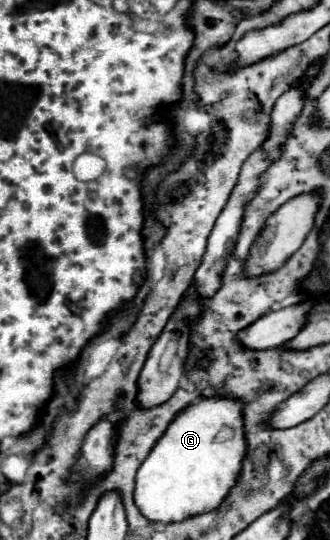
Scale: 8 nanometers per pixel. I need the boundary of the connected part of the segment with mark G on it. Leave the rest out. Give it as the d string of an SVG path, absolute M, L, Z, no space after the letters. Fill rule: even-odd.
M200 397L172 419L136 473L134 501L148 521L180 523L220 507L244 463L244 403Z

